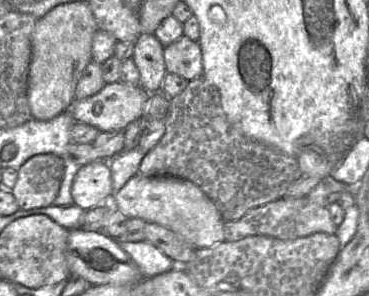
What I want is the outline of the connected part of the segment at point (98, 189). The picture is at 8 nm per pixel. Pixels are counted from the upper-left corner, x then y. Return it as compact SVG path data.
M97 160L82 165L74 177L71 194L74 205L85 211L109 201L113 196L109 161Z

